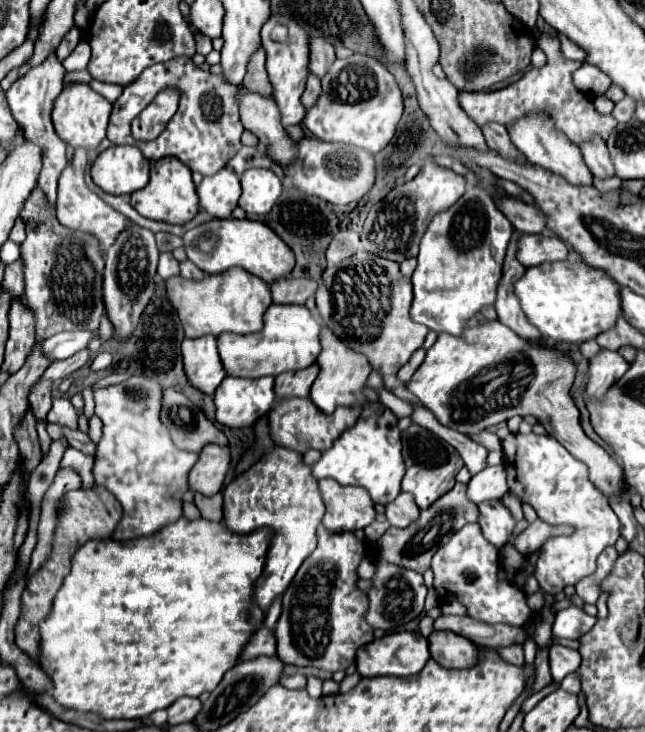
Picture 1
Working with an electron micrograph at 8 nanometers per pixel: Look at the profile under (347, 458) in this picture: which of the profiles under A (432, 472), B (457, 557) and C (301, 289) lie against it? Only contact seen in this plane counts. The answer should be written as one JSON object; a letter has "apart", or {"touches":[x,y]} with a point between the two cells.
{"A":{"touches":[403,461]},"B":"apart","C":"apart"}

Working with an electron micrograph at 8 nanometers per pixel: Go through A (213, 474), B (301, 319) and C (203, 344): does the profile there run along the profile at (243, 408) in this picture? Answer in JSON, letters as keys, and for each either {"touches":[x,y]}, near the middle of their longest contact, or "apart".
{"A":"apart","B":{"touches":[249,377]},"C":{"touches":[218,386]}}

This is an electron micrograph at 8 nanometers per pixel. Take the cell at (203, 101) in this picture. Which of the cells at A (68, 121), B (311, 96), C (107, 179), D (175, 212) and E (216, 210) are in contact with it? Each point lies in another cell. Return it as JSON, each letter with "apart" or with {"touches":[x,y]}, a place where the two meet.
{"A":{"touches":[108,120]},"B":"apart","C":{"touches":[137,148]},"D":{"touches":[177,158]},"E":{"touches":[216,173]}}

